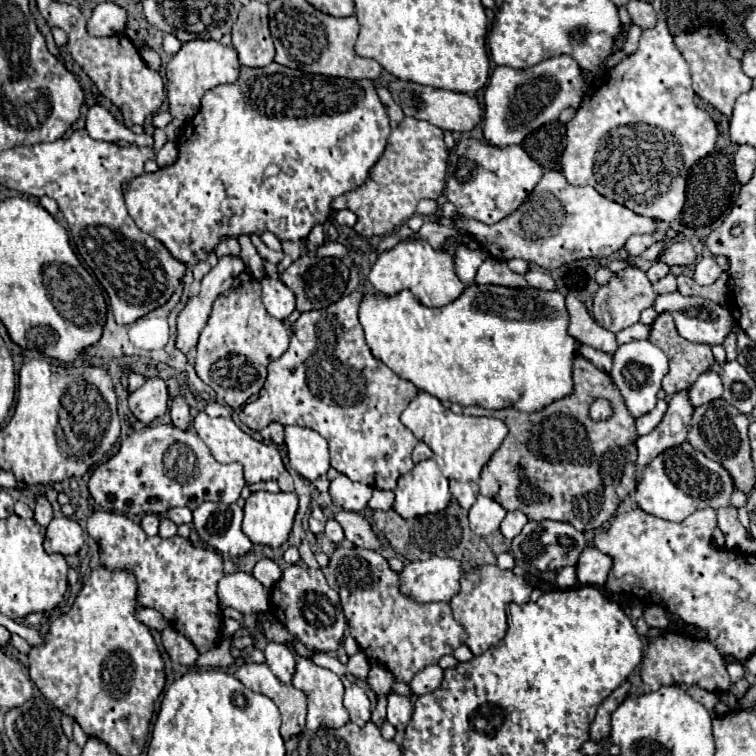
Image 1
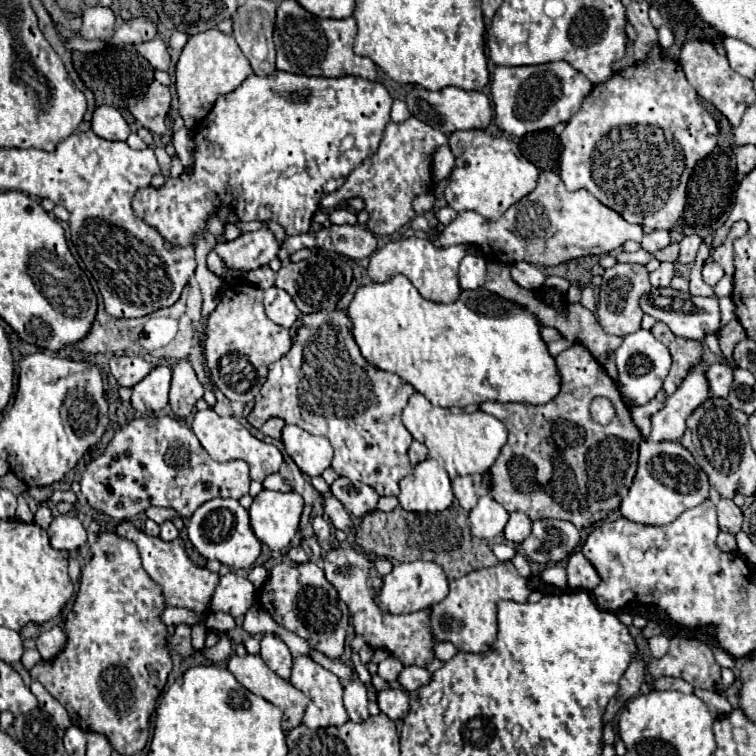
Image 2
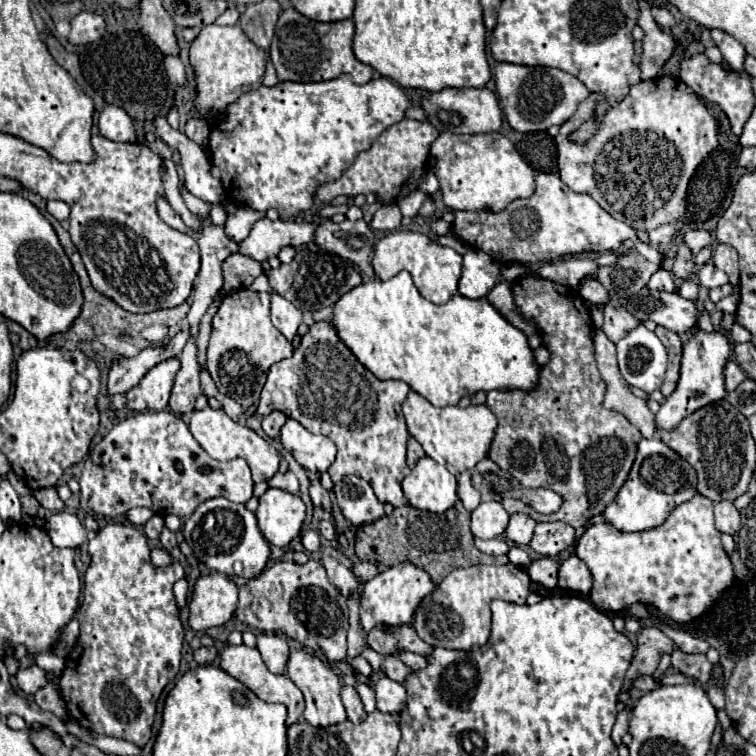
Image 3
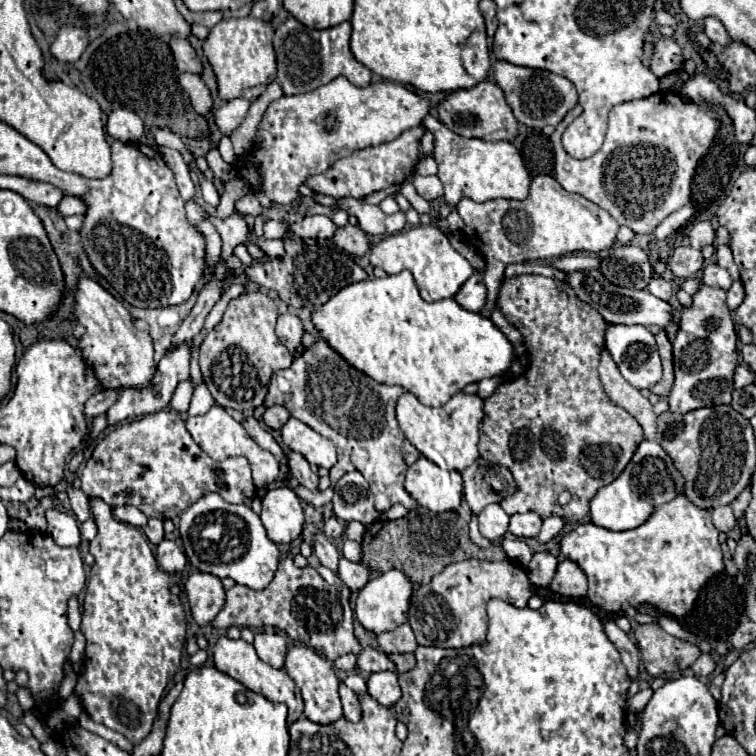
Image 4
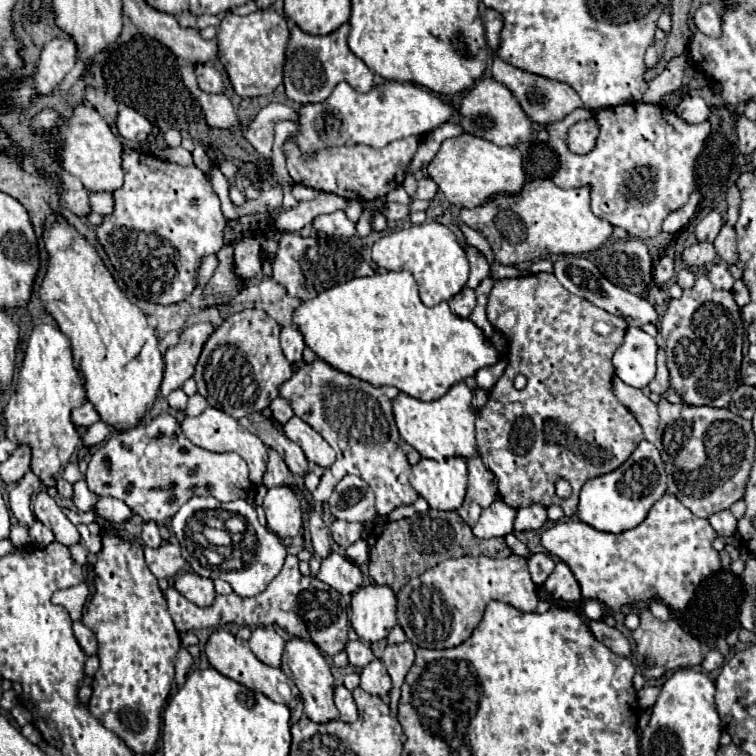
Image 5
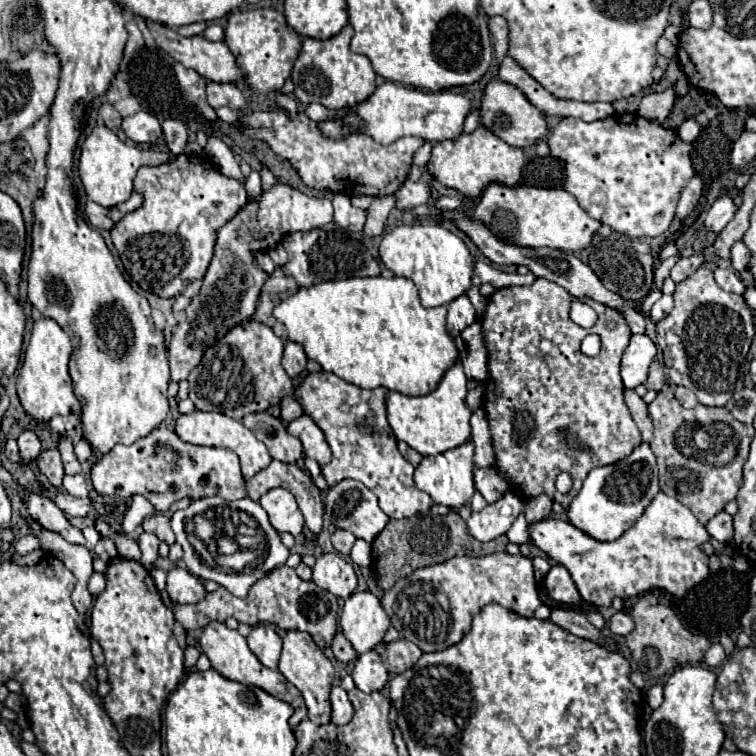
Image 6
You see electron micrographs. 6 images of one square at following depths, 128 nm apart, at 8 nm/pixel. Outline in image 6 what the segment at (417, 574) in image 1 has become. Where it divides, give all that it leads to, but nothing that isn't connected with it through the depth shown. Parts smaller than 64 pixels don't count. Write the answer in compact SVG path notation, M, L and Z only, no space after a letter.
M354 592L340 612L340 628L354 650L364 654L382 642L390 628L390 618L378 596L372 592Z

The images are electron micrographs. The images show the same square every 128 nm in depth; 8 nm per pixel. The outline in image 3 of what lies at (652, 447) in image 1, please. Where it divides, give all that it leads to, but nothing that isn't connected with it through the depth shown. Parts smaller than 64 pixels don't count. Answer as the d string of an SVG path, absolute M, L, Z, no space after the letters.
M696 330L694 336L684 344L682 350L682 364L680 364L680 380L676 390L664 400L662 408L656 414L656 426L658 428L676 428L676 424L692 414L694 410L718 402L726 398L726 388L724 388L724 368L728 364L728 358L732 354L732 346L728 340L728 334L724 330Z

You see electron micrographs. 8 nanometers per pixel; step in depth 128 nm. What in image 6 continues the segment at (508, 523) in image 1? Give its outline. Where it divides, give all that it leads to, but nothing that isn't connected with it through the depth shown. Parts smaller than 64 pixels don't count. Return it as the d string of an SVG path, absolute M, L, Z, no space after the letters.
M536 496L536 498L530 498L526 502L526 508L524 508L524 514L526 514L526 522L532 524L536 520L544 520L548 518L552 512L552 498L550 496Z

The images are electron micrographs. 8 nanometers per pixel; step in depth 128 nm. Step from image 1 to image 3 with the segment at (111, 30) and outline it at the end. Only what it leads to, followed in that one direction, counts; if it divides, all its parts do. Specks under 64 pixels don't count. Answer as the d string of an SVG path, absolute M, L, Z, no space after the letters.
M80 12L76 18L70 20L68 42L72 46L90 44L90 42L102 38L102 34L104 34L104 20L102 20L102 16L94 14L94 12Z

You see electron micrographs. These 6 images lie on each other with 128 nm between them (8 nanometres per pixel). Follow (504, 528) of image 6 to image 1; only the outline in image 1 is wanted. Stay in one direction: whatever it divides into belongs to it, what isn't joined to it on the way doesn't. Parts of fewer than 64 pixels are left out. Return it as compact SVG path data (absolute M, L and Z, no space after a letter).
M478 496L476 504L470 508L470 528L478 536L488 536L496 532L506 516L506 510L492 498Z

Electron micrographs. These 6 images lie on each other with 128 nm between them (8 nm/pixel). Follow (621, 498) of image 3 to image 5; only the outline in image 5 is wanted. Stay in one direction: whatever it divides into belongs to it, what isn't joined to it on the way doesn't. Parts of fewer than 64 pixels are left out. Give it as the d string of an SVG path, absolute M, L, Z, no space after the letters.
M642 440L638 448L632 452L632 456L616 470L586 480L580 492L578 518L600 532L620 534L630 528L636 528L646 518L652 504L664 496L664 492L666 492L666 472L660 452L654 444Z

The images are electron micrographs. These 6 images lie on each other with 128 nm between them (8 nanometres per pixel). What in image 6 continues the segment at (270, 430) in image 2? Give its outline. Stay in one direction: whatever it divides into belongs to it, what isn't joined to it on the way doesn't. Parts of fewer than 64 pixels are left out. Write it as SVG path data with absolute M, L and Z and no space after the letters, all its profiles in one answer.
M284 396L284 400L280 402L280 408L282 408L282 420L284 422L292 422L304 414L296 396Z

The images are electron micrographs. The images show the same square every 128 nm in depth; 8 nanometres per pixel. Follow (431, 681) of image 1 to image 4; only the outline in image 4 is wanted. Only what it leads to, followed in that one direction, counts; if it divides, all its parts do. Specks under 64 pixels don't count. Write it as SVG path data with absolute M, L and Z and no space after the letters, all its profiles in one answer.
M362 646L356 654L356 666L360 672L380 672L380 670L394 670L394 664L388 660L386 654L374 650L372 646Z

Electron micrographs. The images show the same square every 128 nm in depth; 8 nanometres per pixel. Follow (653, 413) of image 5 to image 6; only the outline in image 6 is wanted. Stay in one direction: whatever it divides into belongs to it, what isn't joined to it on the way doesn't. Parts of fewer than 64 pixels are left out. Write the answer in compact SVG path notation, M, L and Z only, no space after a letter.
M624 390L624 400L626 400L626 406L628 406L640 434L642 434L642 440L650 444L652 442L652 422L648 418L648 406L634 390Z

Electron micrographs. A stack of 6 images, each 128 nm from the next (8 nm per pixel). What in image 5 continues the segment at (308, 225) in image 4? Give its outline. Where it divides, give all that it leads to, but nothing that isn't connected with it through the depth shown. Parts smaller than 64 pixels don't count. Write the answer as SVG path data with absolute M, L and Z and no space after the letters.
M336 210L328 216L318 216L314 220L314 226L326 234L338 234L338 236L354 236L356 234L356 222L352 222L344 210Z

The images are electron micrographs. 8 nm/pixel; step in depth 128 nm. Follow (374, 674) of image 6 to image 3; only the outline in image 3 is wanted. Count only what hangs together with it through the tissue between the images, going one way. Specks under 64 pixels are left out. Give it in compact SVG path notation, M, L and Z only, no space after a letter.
M380 676L374 682L374 692L376 692L376 706L380 712L400 712L406 704L406 690L400 682L390 680L388 676Z

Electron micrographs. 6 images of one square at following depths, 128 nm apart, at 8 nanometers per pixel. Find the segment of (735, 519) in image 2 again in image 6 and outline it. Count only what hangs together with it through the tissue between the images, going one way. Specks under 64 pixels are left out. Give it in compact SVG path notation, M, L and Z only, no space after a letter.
M718 512L708 524L706 530L712 538L716 538L718 542L730 542L732 540L732 516L726 512Z

